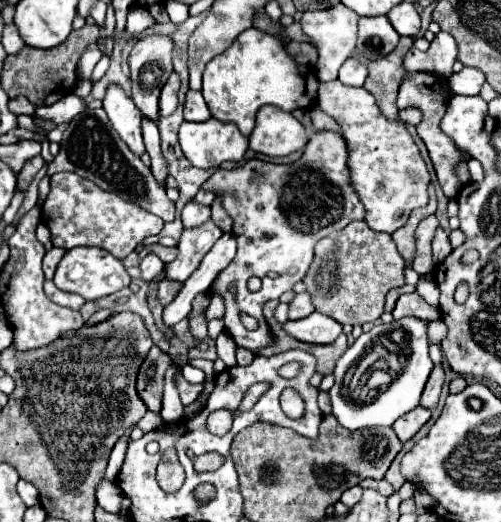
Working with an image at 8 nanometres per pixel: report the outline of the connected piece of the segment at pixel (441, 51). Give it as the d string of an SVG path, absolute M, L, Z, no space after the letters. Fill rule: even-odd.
M439 31L427 51L419 51L411 47L403 59L403 67L405 71L429 71L435 75L451 77L453 63L457 61L457 53L459 47L453 35Z

